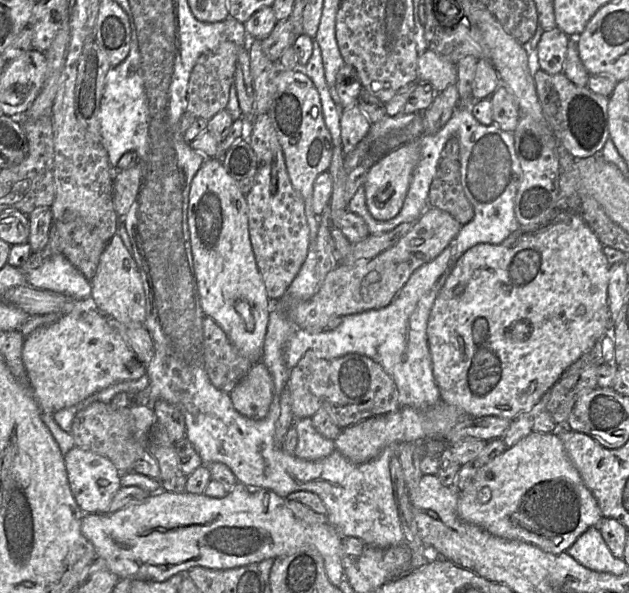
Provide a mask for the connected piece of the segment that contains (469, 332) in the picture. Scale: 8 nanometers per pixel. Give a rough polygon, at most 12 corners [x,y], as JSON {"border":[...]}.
{"border":[[582,214],[457,261],[427,339],[441,401],[527,412],[613,322]]}

